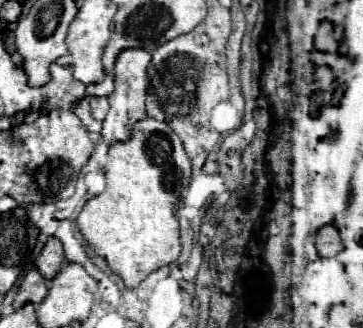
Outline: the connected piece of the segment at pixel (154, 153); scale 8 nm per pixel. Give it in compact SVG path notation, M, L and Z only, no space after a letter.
M142 119L134 125L132 137L126 143L114 143L108 149L106 163L106 189L92 197L80 211L76 223L82 237L90 243L92 251L106 259L112 273L120 275L128 289L142 283L152 271L172 265L180 255L180 235L178 219L174 215L174 205L180 201L182 191L190 183L190 159L184 153L180 137L156 119Z

